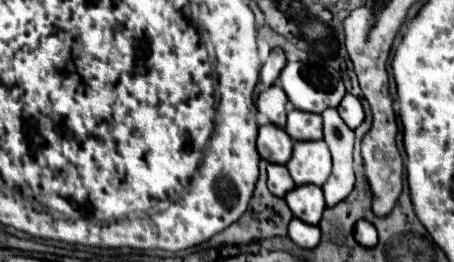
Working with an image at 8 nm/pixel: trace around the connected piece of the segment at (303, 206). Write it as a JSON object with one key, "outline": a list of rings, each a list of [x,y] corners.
{"outline":[[[297,186],[293,188],[293,192],[289,192],[285,196],[285,202],[289,204],[291,212],[295,214],[295,218],[303,220],[305,224],[319,224],[321,214],[325,210],[325,200],[323,200],[323,192],[317,186]]]}

